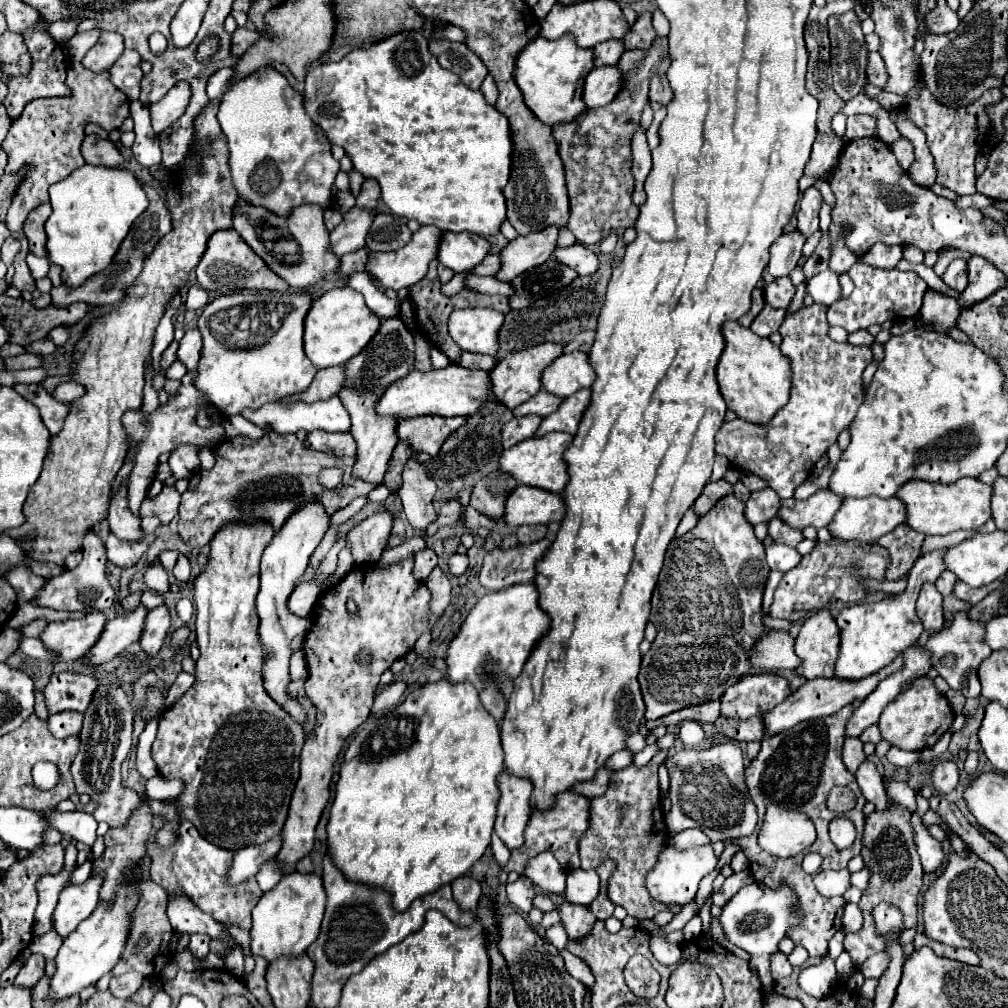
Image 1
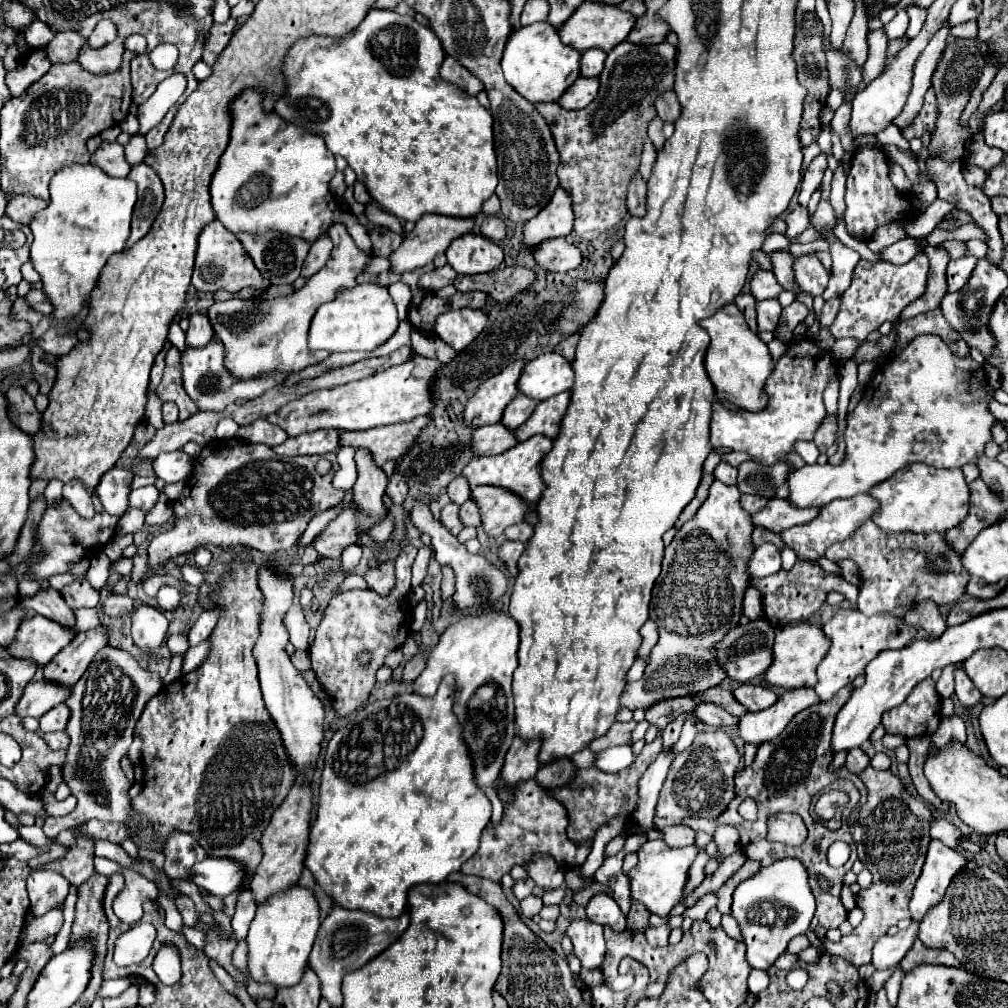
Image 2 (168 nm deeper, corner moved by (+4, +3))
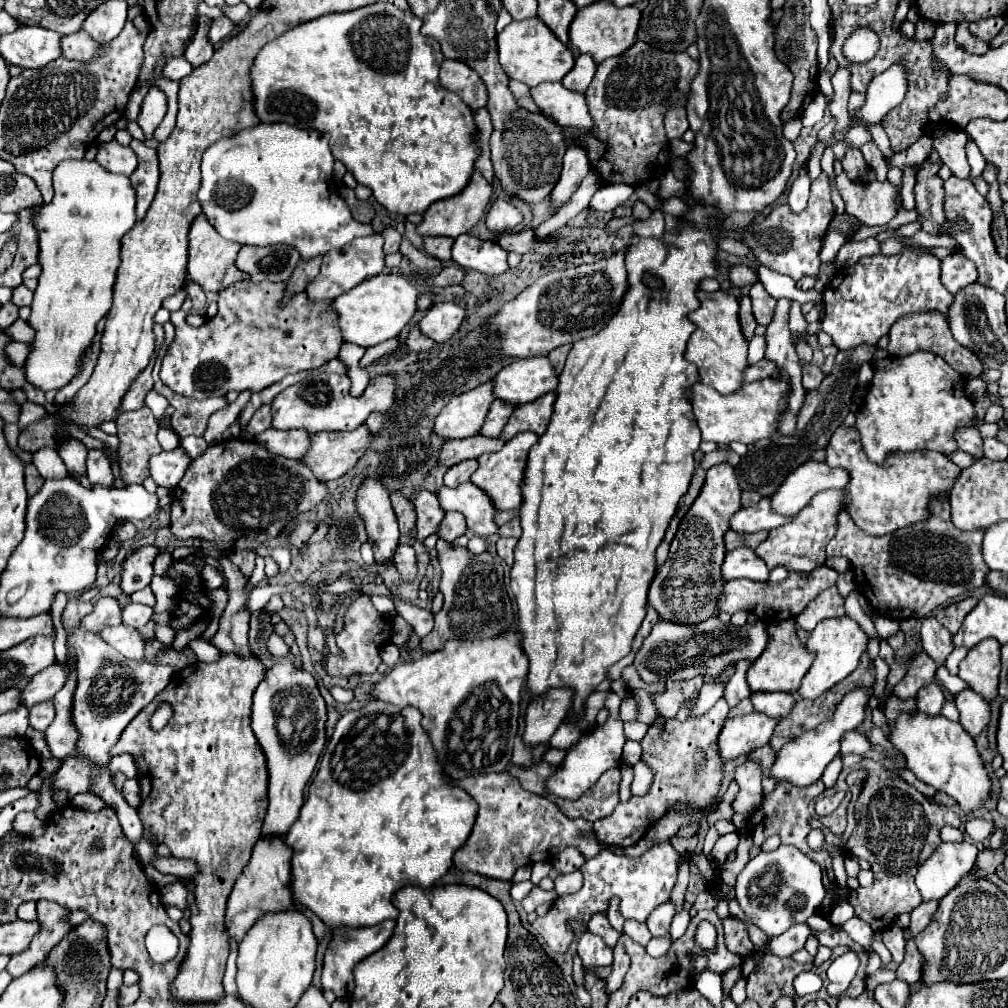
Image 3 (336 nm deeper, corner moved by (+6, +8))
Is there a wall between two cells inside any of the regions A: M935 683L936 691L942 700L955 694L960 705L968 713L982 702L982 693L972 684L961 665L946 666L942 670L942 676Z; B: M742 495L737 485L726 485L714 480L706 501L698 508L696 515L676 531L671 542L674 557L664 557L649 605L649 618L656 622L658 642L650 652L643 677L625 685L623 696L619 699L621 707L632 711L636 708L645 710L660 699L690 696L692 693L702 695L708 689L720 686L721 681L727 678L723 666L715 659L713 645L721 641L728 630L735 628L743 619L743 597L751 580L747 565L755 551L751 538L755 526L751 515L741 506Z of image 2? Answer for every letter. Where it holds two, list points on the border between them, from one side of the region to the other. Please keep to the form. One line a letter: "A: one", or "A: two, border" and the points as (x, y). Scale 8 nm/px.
A: two, border (958, 665), (954, 672), (955, 693)
B: one

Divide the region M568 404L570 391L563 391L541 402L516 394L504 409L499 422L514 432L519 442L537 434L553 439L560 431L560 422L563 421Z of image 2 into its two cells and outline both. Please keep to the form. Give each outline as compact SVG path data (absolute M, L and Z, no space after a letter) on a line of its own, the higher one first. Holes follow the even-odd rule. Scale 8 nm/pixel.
M563 391L539 402L535 405L527 423L520 425L514 431L515 437L519 442L537 434L550 439L556 438L560 431L560 422L563 421L566 409L568 409L568 404L570 404L570 391Z
M516 394L516 397L514 397L514 399L510 401L510 404L504 409L502 419L499 422L502 423L504 427L514 432L517 427L527 423L527 419L532 415L535 405L538 403L538 401L530 399L530 397Z

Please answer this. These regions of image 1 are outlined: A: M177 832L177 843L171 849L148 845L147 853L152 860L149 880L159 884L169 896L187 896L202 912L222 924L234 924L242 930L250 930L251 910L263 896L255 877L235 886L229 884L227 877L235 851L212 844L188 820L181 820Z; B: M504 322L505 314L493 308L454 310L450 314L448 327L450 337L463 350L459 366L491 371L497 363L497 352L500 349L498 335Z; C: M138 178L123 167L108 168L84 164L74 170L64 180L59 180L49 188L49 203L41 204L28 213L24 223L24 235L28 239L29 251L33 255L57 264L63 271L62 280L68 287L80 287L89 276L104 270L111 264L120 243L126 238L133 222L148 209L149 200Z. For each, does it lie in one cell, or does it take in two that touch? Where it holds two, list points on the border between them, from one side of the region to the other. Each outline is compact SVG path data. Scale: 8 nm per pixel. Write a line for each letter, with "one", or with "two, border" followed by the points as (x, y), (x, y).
A: one
B: two, border (463, 351), (489, 354), (495, 358)
C: two, border (49, 202), (51, 211), (44, 223), (46, 234), (44, 246), (47, 250), (47, 258)

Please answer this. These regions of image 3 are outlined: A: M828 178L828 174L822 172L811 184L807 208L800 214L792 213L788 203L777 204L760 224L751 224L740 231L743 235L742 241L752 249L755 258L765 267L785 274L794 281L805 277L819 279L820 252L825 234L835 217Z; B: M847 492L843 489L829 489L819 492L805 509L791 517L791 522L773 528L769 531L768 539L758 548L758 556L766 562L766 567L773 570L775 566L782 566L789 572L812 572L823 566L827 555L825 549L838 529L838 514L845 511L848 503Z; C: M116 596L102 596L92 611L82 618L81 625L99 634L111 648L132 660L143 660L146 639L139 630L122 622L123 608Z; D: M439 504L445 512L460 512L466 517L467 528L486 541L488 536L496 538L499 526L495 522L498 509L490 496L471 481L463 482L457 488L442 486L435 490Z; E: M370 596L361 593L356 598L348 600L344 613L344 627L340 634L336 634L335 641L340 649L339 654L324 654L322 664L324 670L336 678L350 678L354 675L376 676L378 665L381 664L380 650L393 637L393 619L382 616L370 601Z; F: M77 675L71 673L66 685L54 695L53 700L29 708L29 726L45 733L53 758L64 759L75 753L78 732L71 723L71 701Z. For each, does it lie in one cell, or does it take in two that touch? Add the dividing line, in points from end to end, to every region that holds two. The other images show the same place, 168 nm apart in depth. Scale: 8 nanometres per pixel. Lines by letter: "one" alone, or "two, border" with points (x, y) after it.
A: one
B: one
C: two, border (123, 623), (116, 625), (107, 624), (99, 633)
D: one
E: one
F: two, border (53, 700), (55, 715), (52, 722), (45, 729), (45, 732)

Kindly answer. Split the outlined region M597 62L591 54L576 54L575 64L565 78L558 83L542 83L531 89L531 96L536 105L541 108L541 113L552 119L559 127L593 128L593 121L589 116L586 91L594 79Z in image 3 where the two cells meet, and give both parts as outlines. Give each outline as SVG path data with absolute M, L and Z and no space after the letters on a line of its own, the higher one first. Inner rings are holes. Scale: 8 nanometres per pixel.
M576 54L572 70L561 81L563 86L575 92L586 93L589 84L594 79L597 65L591 54Z
M558 82L542 83L532 88L531 96L541 113L559 127L593 128L586 93L572 91Z

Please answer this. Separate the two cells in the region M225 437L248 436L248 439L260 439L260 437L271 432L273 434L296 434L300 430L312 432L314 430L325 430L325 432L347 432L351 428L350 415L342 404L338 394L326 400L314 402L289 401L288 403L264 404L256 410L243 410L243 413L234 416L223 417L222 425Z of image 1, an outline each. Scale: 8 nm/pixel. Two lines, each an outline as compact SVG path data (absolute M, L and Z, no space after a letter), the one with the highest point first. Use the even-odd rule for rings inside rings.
M338 394L326 400L314 402L289 401L288 403L264 404L256 410L243 410L241 413L246 420L262 429L269 429L273 434L296 434L300 430L312 432L314 430L325 430L325 432L347 432L351 428L350 415L342 404Z
M241 414L223 417L222 425L225 437L248 436L248 439L260 439L269 433L269 429L262 429L246 420Z

